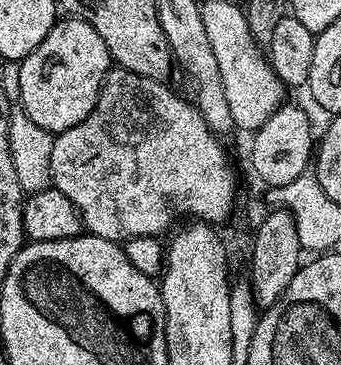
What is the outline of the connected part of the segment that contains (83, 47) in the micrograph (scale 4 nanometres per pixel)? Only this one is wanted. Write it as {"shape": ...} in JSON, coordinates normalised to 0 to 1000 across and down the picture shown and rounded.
{"shape":[[[179,49],[158,66],[150,93],[114,115],[103,137],[91,137],[85,156],[56,175],[56,290],[67,299],[79,323],[91,334],[126,345],[126,356],[158,367],[194,362],[208,345],[243,334],[255,312],[279,290],[290,268],[296,230],[308,219],[308,205],[320,200],[326,167],[314,115],[290,104],[290,82],[267,71],[249,55],[235,49]]]}

